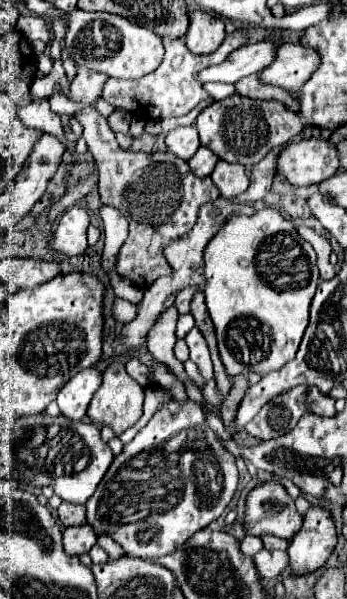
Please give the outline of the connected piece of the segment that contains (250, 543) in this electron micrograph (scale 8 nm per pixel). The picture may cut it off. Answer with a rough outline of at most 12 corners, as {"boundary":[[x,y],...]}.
{"boundary":[[257,536],[241,540],[241,554],[253,558],[263,542]]}

